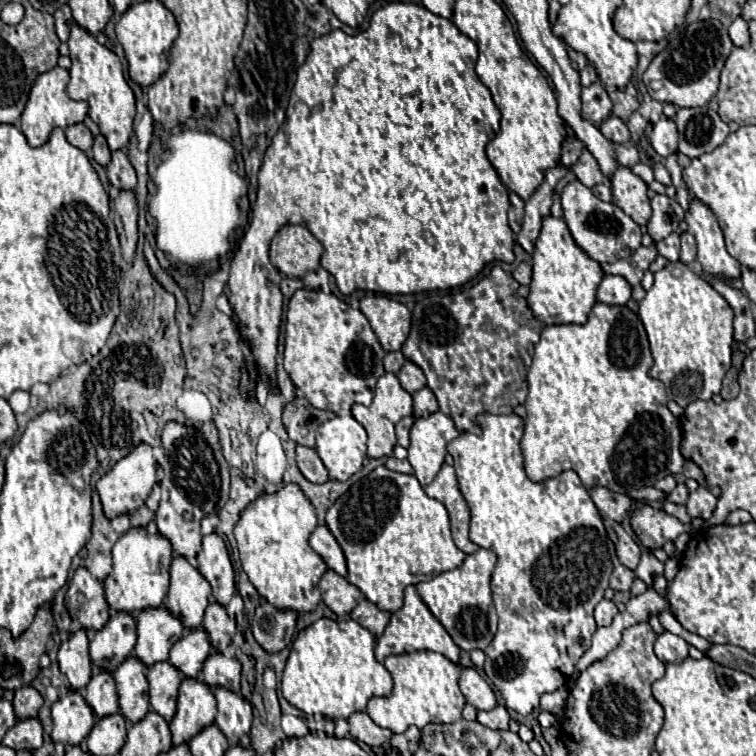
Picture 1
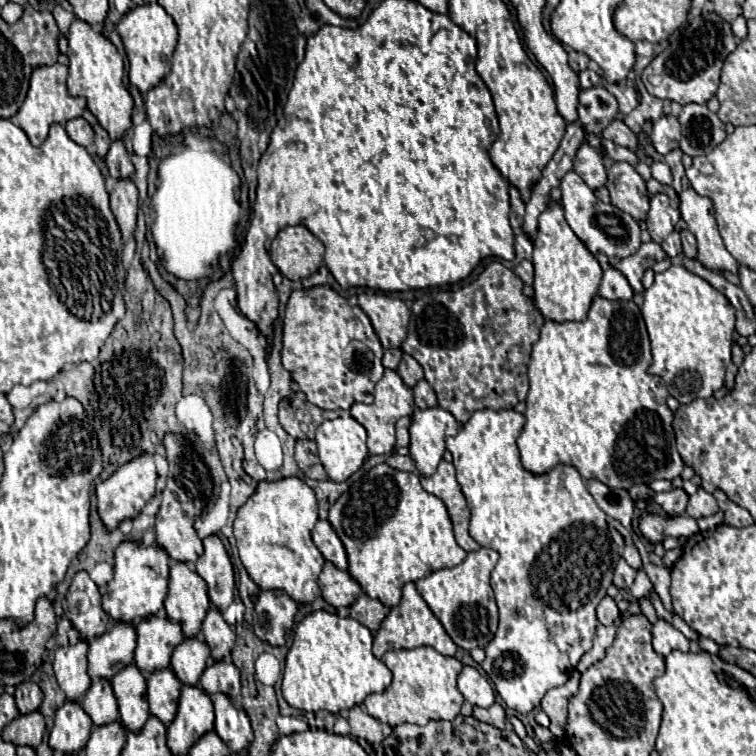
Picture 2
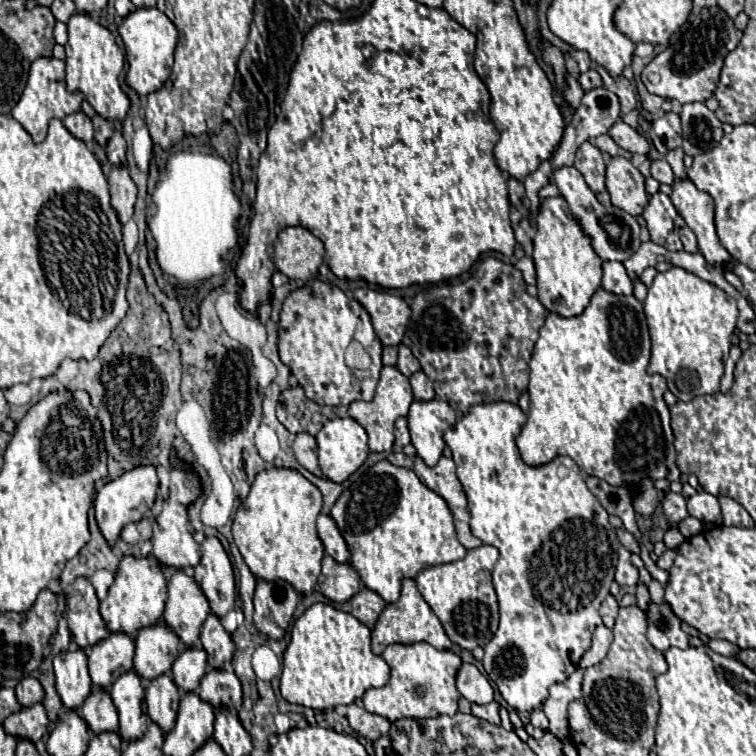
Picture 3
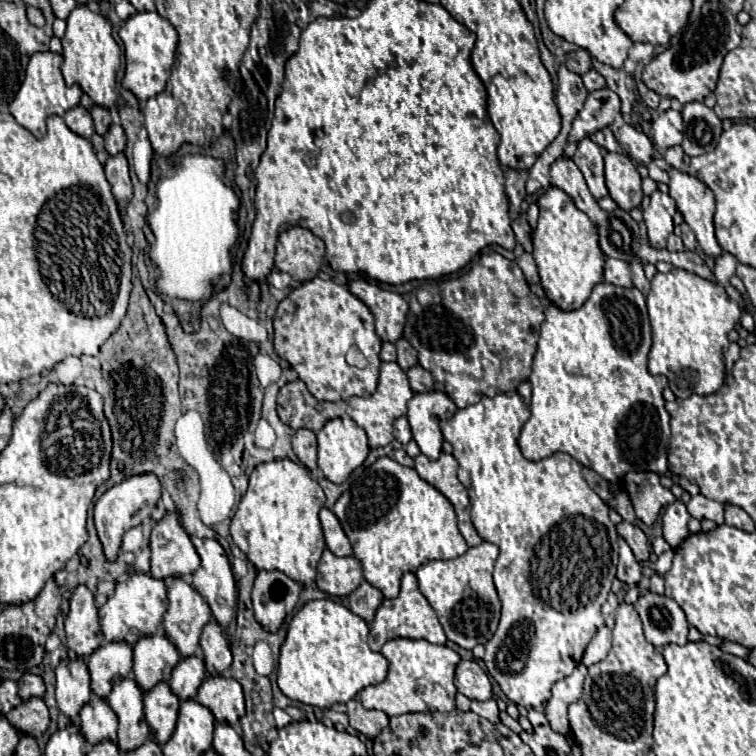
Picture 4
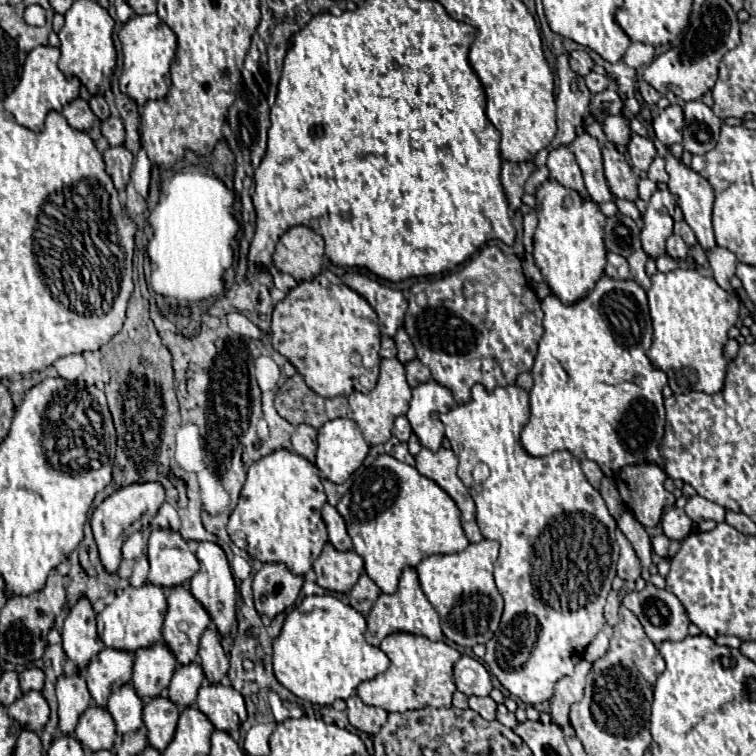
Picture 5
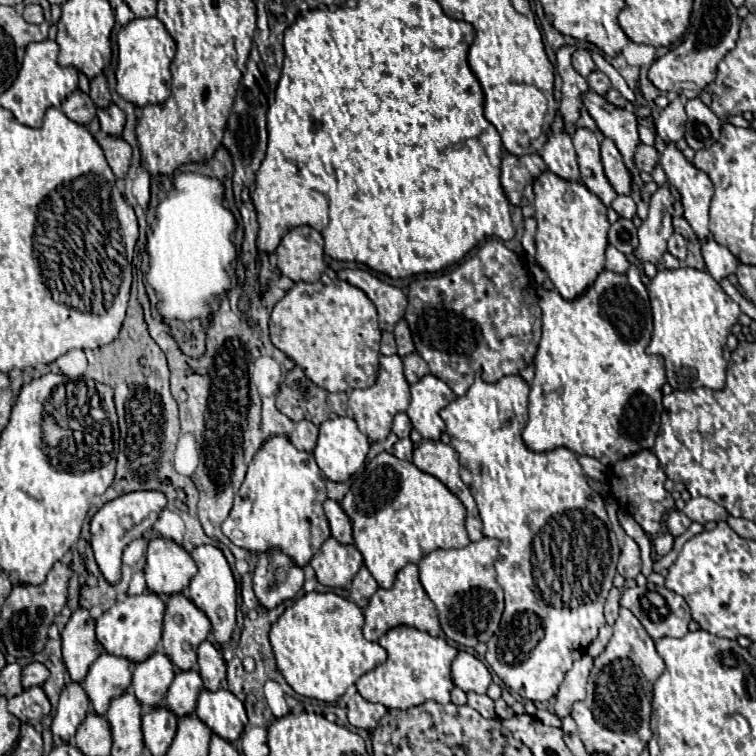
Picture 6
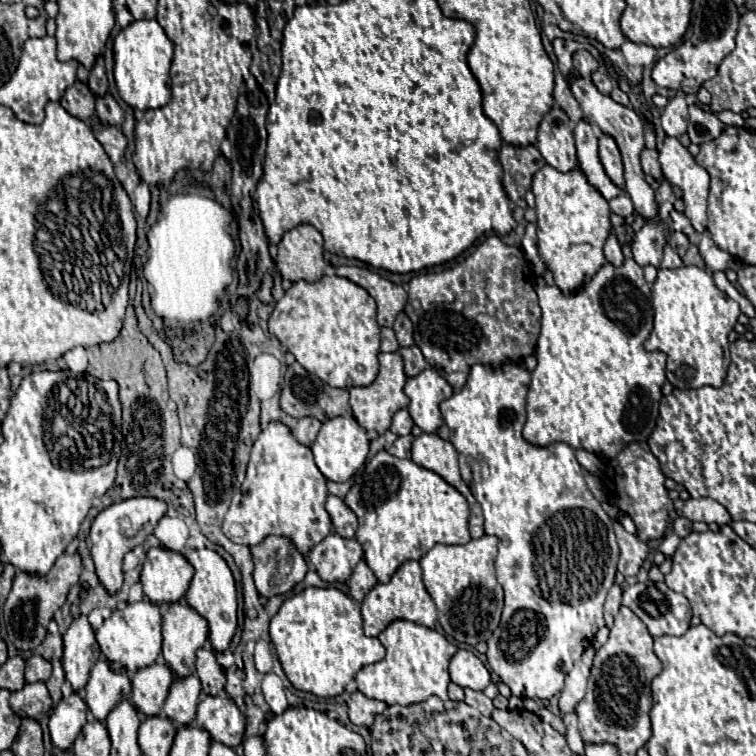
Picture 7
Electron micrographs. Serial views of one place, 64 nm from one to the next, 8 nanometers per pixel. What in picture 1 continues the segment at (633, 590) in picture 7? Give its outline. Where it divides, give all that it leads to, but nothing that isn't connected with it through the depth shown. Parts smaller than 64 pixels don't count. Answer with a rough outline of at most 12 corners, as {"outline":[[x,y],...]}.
{"outline":[[668,630],[658,634],[654,652],[662,662],[682,662],[688,642]]}

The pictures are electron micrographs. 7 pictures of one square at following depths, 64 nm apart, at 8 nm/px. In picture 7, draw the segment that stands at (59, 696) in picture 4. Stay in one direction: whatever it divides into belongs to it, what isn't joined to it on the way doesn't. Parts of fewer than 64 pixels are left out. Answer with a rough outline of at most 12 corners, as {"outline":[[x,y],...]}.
{"outline":[[72,692],[50,716],[58,750],[70,750],[88,722],[86,702]]}

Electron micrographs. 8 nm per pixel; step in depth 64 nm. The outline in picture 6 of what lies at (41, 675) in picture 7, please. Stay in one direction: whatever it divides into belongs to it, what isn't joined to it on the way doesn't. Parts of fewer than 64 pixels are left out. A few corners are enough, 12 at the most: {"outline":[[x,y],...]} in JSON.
{"outline":[[40,662],[22,670],[22,686],[42,686],[50,676]]}

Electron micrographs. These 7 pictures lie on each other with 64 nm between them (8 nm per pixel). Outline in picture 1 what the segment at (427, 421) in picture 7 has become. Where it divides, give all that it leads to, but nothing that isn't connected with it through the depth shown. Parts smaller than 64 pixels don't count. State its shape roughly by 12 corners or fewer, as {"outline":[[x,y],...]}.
{"outline":[[446,414],[416,418],[408,462],[422,486],[444,464],[460,432]]}

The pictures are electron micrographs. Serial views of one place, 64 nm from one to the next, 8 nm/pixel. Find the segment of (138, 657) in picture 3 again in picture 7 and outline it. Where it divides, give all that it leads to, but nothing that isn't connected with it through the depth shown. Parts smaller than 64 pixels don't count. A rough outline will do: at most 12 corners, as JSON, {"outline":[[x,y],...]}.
{"outline":[[156,664],[132,674],[132,704],[158,716],[172,684]]}

